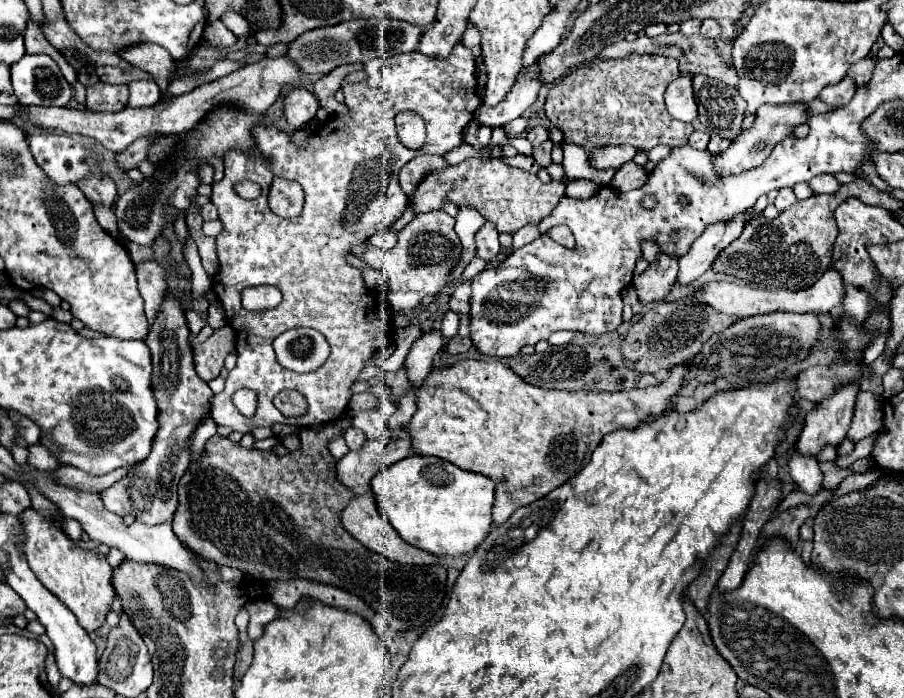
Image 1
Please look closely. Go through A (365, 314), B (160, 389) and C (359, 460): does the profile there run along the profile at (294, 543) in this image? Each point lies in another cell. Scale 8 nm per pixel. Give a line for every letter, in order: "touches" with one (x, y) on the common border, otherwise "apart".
A: touches (322, 424)
B: touches (177, 491)
C: touches (341, 482)

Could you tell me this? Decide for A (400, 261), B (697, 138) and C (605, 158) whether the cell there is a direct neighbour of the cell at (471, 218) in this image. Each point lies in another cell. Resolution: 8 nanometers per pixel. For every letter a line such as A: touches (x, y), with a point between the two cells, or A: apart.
A: touches (461, 245)
B: apart
C: apart

